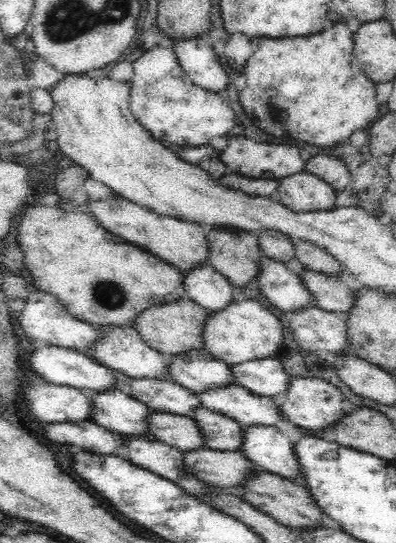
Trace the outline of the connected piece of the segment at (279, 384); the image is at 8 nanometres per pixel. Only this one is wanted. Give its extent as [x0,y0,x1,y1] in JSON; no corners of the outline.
[230,357,291,397]

